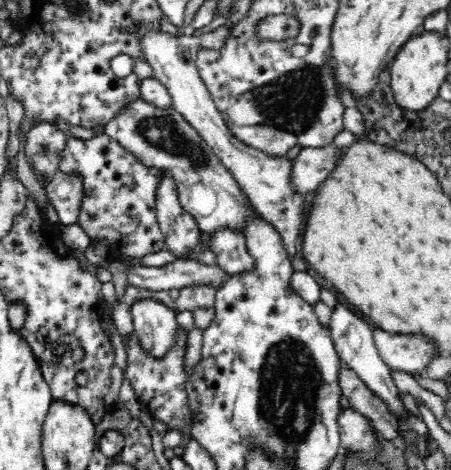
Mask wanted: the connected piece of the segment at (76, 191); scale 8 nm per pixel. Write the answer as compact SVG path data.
M57 171L45 189L51 207L55 209L59 217L58 223L65 226L77 223L81 207L81 180L76 175L67 175Z

